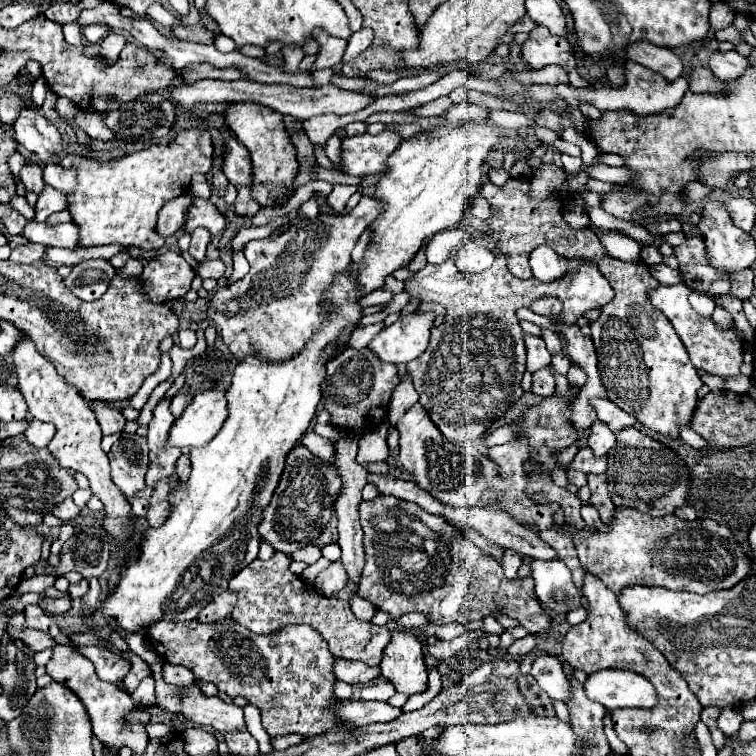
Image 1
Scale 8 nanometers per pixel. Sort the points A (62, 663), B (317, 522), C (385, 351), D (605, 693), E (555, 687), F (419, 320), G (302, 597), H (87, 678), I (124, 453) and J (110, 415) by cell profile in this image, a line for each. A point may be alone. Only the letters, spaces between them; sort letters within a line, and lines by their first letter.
A H
B
C F
D
E
G
I
J

